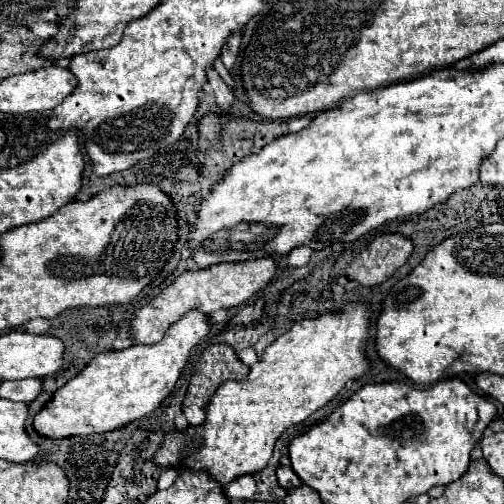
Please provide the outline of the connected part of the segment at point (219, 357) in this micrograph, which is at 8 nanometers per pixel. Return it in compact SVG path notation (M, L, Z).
M217 343L203 351L197 371L189 381L189 389L183 401L183 413L189 425L201 425L205 421L205 405L223 381L245 379L249 367L237 357L231 345Z

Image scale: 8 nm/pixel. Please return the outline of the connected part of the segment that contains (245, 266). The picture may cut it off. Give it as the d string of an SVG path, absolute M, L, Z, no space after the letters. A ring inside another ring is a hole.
M271 257L245 261L245 263L219 263L217 267L209 269L197 269L187 271L179 275L171 285L167 285L157 297L153 297L147 305L137 309L131 317L131 337L137 345L153 345L159 343L165 335L165 331L179 321L187 311L201 311L205 315L211 315L217 309L229 309L235 305L241 305L249 297L253 297L257 291L265 289L265 285L275 275L275 261Z

